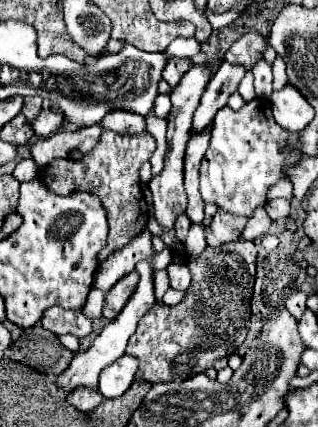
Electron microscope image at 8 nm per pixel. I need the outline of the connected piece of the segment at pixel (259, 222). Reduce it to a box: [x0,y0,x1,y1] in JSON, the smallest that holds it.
[241,207,273,241]

